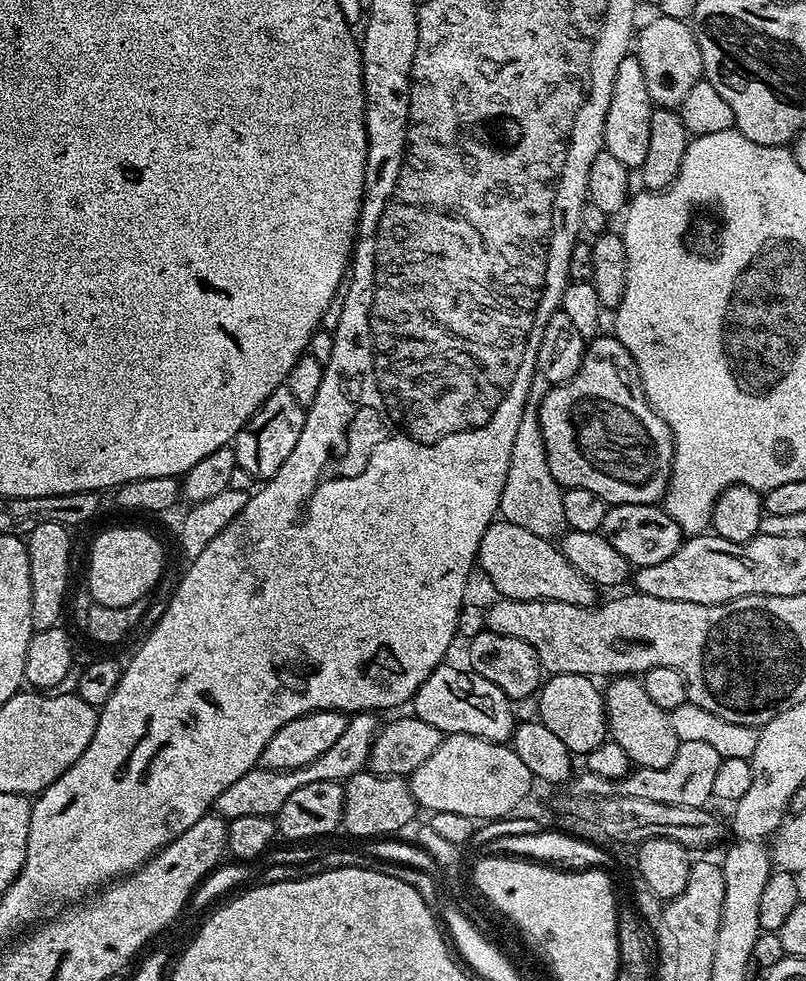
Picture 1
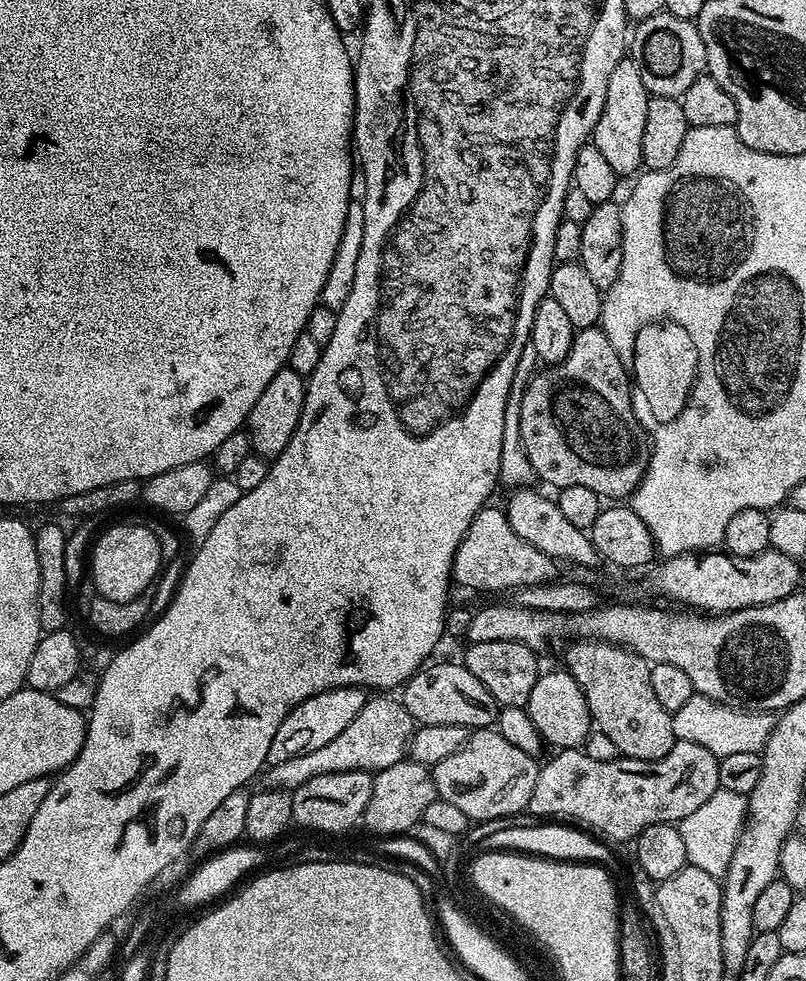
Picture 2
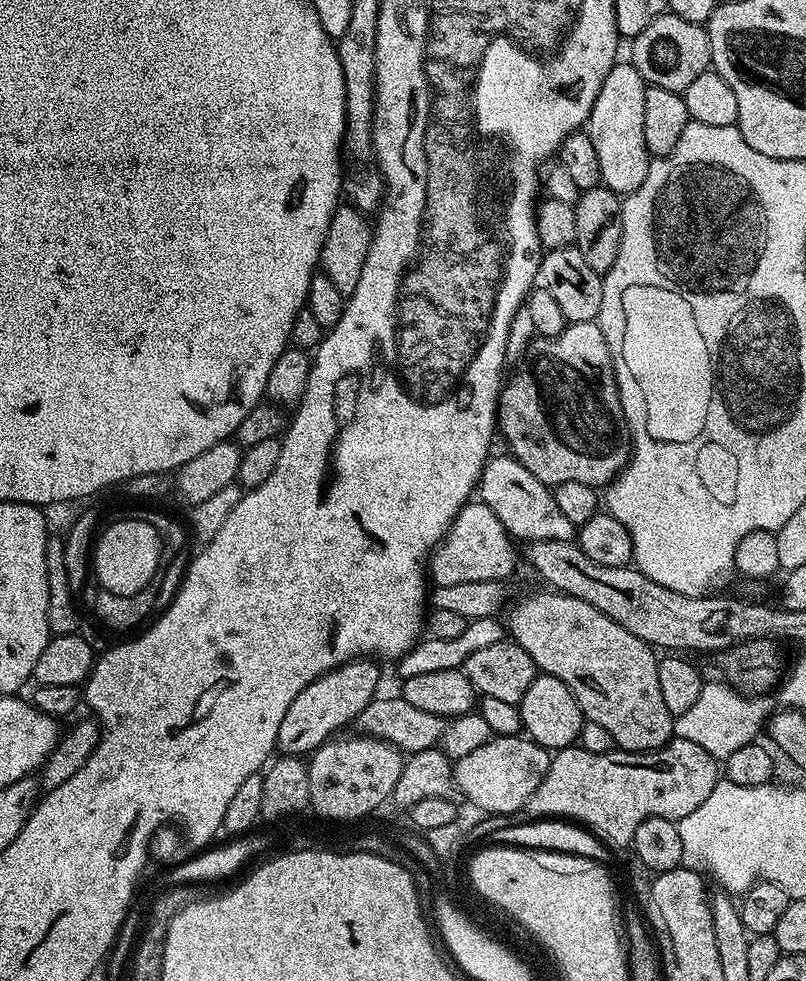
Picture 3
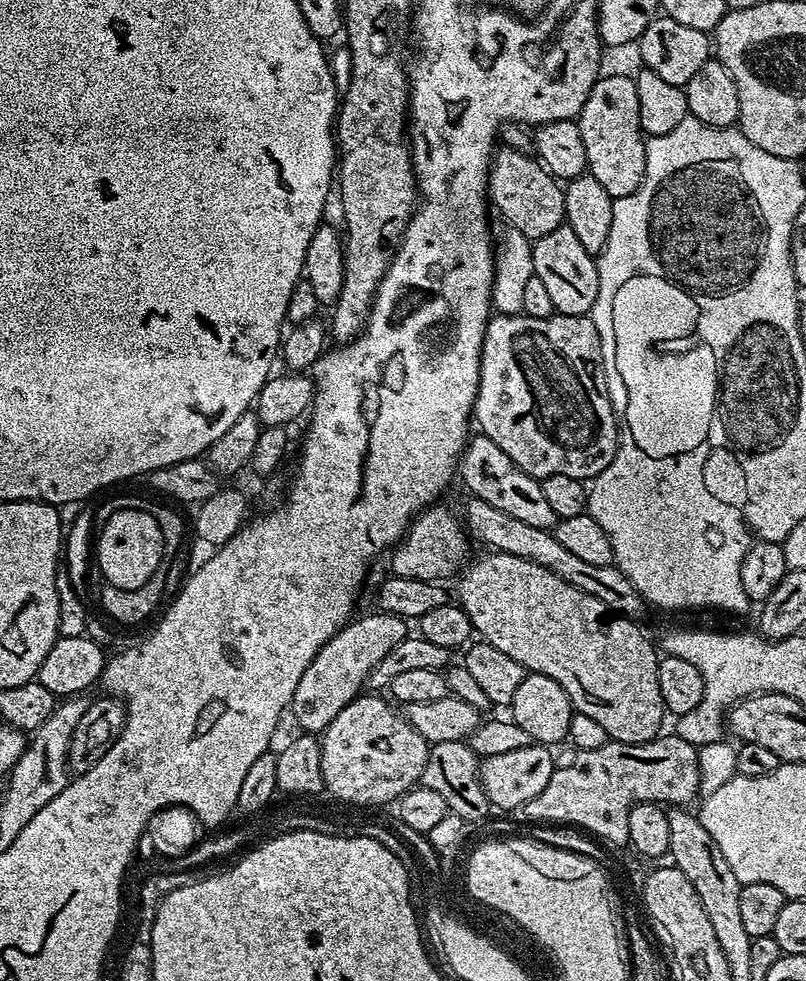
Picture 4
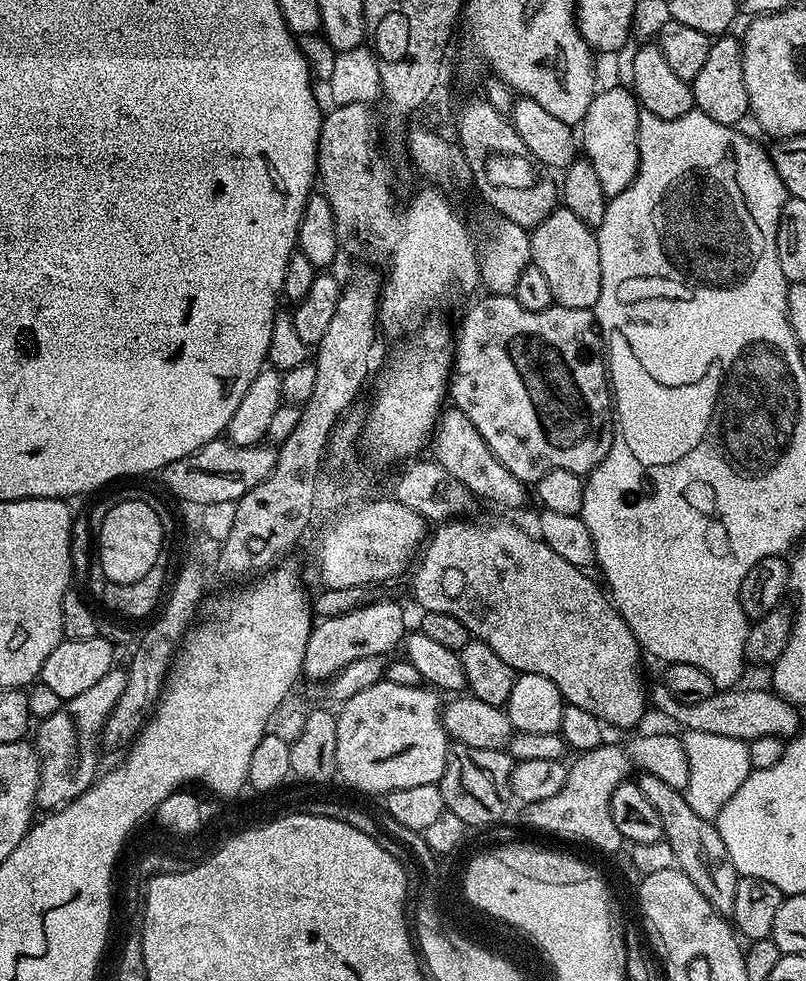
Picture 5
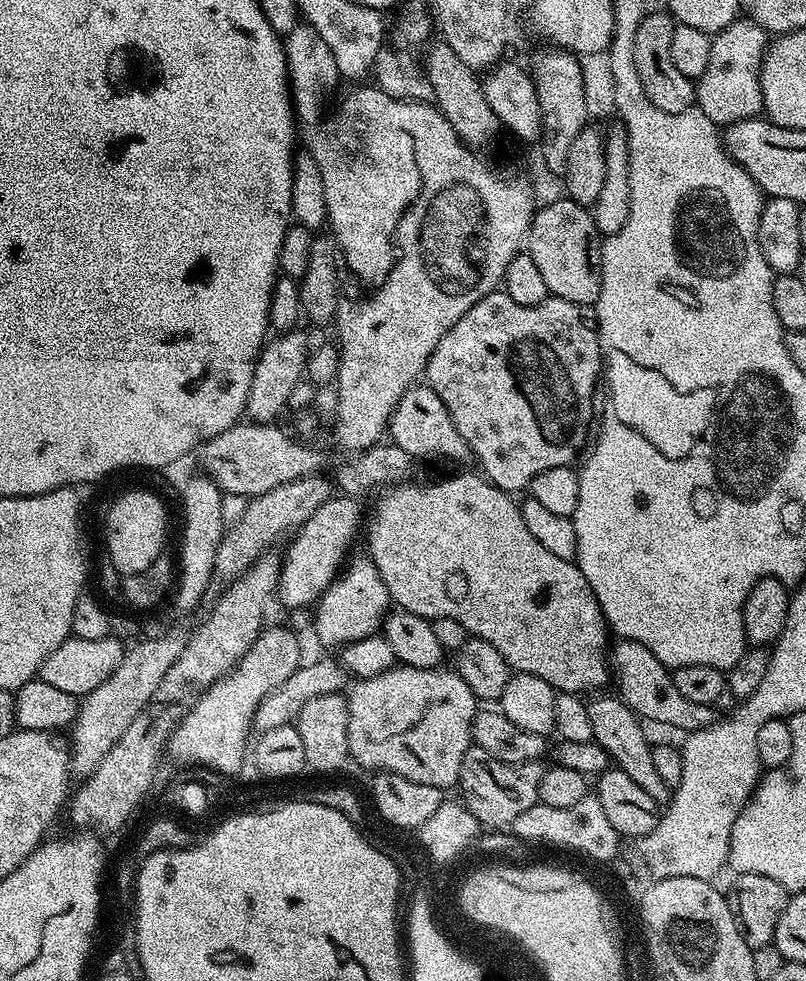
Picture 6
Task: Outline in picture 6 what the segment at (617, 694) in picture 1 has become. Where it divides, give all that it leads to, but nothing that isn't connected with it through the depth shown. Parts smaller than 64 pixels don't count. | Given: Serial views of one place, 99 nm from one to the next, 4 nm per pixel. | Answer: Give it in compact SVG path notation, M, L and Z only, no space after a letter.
M473 472L437 484L401 482L375 497L376 513L366 524L366 552L386 586L391 603L425 620L454 618L462 622L469 636L490 642L506 658L513 673L534 674L557 693L599 693L603 689L600 687L610 680L610 629L598 598L594 598L594 590L590 590L590 582L586 582L575 562L557 558L534 539L526 522L522 522L520 504L512 501L515 499L509 493Z

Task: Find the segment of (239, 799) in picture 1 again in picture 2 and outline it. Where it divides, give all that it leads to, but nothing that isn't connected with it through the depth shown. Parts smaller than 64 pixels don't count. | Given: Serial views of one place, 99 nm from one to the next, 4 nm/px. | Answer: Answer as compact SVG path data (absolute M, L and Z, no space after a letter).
M369 695L366 706L358 710L358 718L354 718L354 722L350 722L350 726L346 726L346 730L342 730L342 734L338 734L338 738L331 740L327 746L271 765L263 773L263 787L268 790L295 790L310 782L310 778L318 778L318 774L338 774L346 770L375 774L405 759L408 743L418 725L403 702L399 699L391 700L388 696L391 695Z

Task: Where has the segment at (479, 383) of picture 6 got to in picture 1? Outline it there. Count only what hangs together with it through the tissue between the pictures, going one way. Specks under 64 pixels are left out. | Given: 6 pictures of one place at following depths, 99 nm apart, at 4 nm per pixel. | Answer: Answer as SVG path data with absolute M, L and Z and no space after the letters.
M597 334L587 341L582 358L582 366L578 366L578 374L570 378L564 384L549 387L546 398L540 400L540 429L542 430L542 442L546 448L546 462L550 466L550 474L559 482L560 487L567 490L581 488L598 494L598 498L605 500L608 505L614 504L660 504L668 493L668 484L672 480L672 459L674 458L674 438L670 426L652 409L652 404L646 398L642 378L638 374L638 366L634 358L630 358L630 350L622 346L622 342L615 335Z

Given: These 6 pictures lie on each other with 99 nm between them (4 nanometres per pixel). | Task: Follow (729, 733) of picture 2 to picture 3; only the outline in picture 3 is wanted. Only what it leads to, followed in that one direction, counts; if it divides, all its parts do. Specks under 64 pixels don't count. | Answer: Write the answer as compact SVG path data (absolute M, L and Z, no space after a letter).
M705 683L702 699L694 702L694 706L686 710L686 714L673 719L672 731L675 739L695 742L697 746L702 746L702 750L706 750L706 754L722 762L727 756L734 754L734 750L753 743L759 737L756 735L762 732L768 717L777 711L778 705L775 699L745 696L731 684L719 683Z

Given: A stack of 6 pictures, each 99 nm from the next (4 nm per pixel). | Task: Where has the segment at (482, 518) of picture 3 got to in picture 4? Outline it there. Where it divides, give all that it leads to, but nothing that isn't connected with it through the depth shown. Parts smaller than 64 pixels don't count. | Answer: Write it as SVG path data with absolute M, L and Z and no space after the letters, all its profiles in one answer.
M429 506L408 526L400 543L391 549L391 575L408 579L444 582L447 576L455 577L469 563L470 537L461 519L441 506Z

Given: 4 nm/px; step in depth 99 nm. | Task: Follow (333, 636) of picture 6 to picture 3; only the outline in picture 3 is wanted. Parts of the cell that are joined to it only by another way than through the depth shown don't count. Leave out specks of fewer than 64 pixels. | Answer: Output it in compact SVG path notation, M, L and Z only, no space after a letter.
M361 658L351 660L326 674L322 674L286 710L282 726L278 726L276 748L285 756L307 757L326 741L333 739L347 724L351 725L366 710L372 700L377 699L376 687L380 684L380 668L375 659Z

